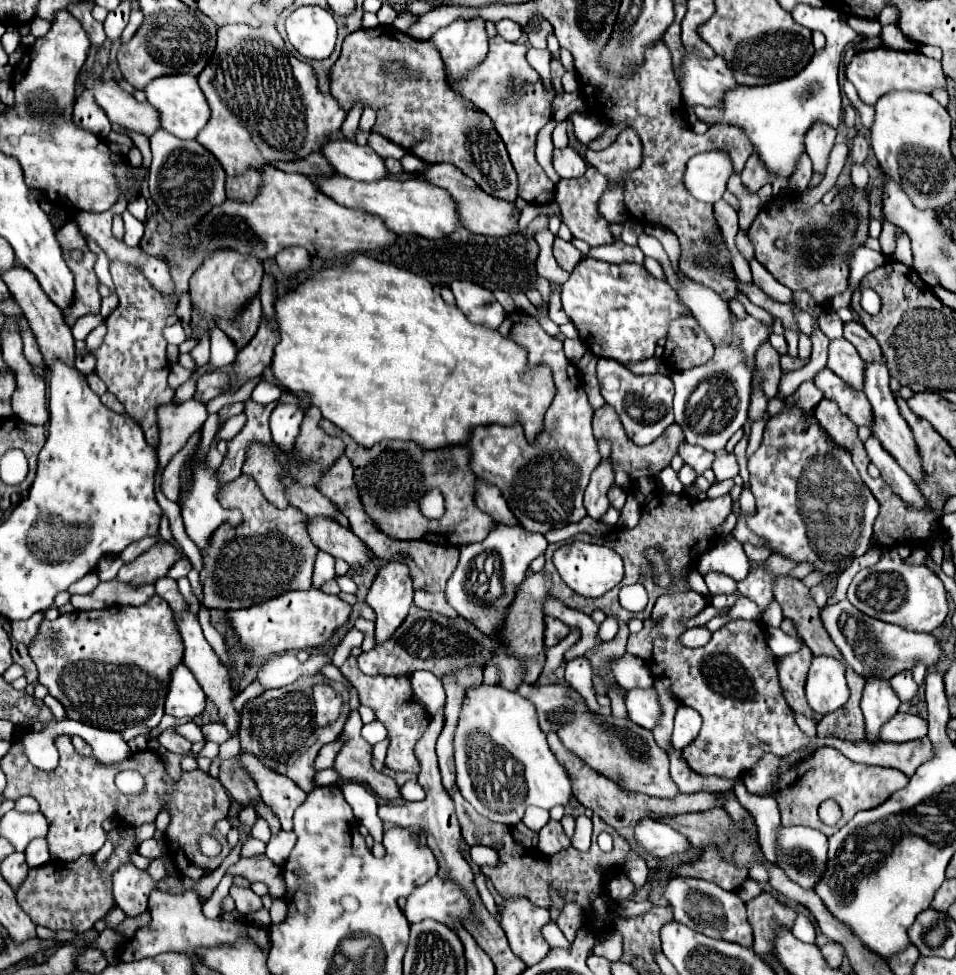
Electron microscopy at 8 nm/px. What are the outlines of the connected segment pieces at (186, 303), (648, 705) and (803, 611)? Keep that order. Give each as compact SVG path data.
M183 292L183 298L179 298L177 316L179 316L181 322L189 322L191 320L191 298L189 298L189 292Z
M633 688L629 690L627 694L627 712L629 712L629 718L647 728L647 730L653 730L661 718L661 704L659 704L659 698L655 698L655 688Z
M777 576L773 596L783 608L783 616L793 620L797 634L803 638L803 642L811 648L815 656L827 654L843 660L841 652L837 652L835 644L827 636L819 620L821 608L811 600L809 588L801 580L795 580L793 576Z

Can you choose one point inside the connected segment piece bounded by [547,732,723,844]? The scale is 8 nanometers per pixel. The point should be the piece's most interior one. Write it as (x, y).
(622, 809)

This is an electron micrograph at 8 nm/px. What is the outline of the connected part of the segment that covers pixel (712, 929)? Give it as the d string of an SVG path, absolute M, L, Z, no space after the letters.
M677 876L665 886L665 898L675 910L675 920L689 926L691 930L703 932L705 936L711 936L711 938L737 942L747 948L753 946L753 930L747 920L745 904L735 892L727 892L705 880Z

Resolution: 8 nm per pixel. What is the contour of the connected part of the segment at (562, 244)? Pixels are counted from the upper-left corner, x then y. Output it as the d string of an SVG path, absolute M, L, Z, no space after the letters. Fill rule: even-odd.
M555 238L553 254L555 254L557 264L559 264L563 270L567 270L567 272L573 272L575 264L579 264L579 260L583 258L581 252L579 252L571 242L565 242L565 240L561 240L561 238Z

